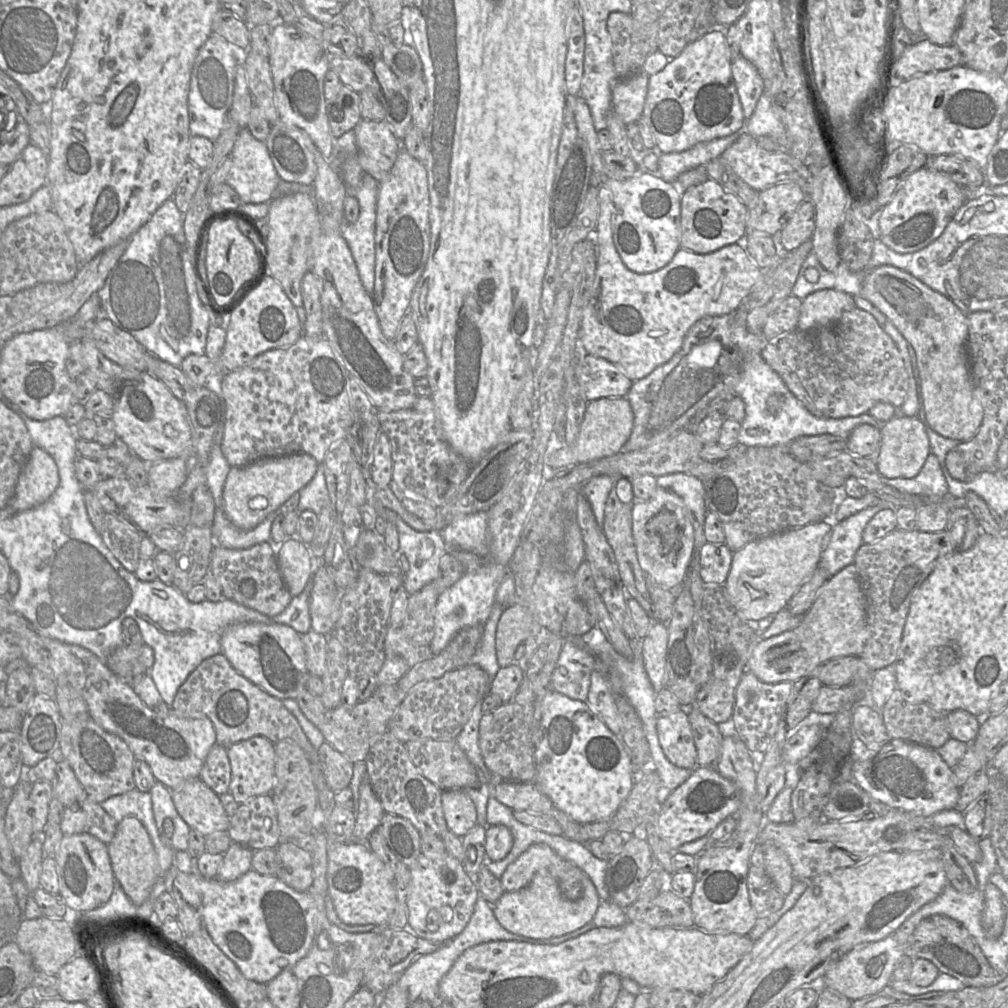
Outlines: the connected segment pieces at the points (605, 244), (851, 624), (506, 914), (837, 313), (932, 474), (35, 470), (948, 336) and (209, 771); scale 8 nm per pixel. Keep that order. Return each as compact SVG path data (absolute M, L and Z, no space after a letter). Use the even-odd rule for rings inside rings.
M608 187L598 188L598 200L600 215L593 234L597 249L596 276L582 316L579 344L583 352L608 360L634 382L667 363L681 348L688 330L698 320L737 311L762 279L763 270L754 263L742 242L726 245L707 254L696 254L680 248L662 269L651 273L635 273L624 265L614 245L612 191Z
M851 563L823 584L798 627L753 645L746 669L766 683L795 682L830 659L859 656L868 637L866 599L857 567Z
M546 869L539 870L524 888L504 892L493 905L499 923L509 932L535 939L550 939L573 932L592 922L600 904L597 889L588 875L583 876L583 893L577 900L569 900L560 891L557 881Z
M834 289L816 291L802 300L797 329L815 332L833 327L843 312L857 307L853 296Z
M929 453L921 470L913 478L885 478L886 484L901 492L922 497L942 497L948 492L947 482L943 475L938 458Z
M34 446L18 477L8 505L11 514L28 510L47 501L59 485L58 468L53 458Z
M882 265L865 271L860 296L868 300L898 329L916 353L921 381L924 411L927 423L939 435L960 442L970 440L978 431L983 419L983 406L971 380L966 341L968 337L967 315L952 301L931 289L910 273L890 265Z
M217 743L211 748L199 778L218 795L229 791L231 766L227 748Z

